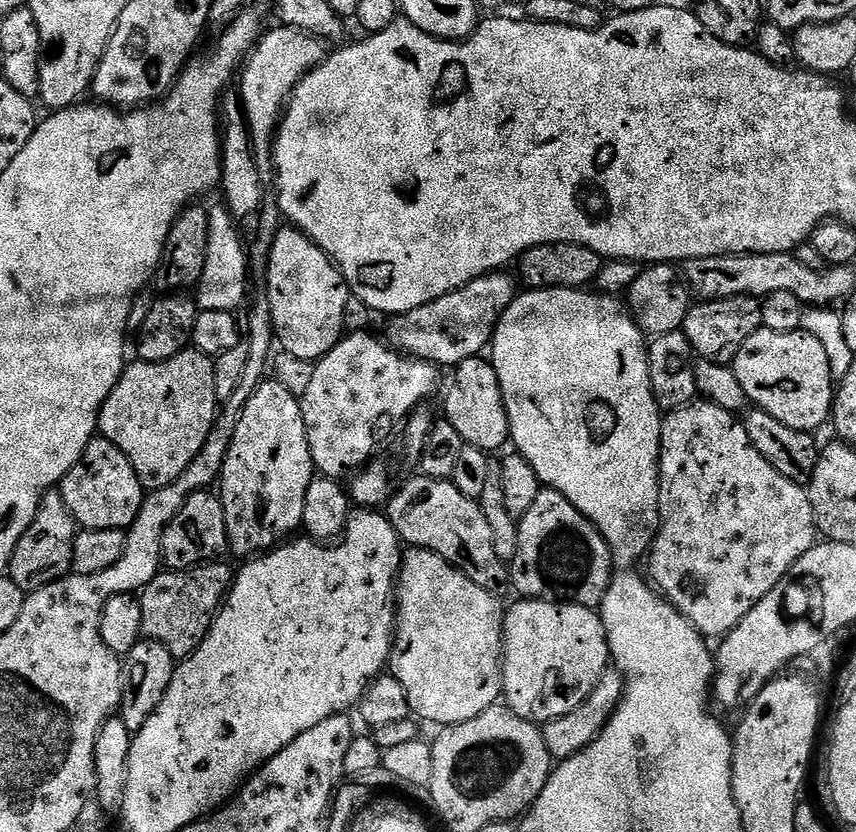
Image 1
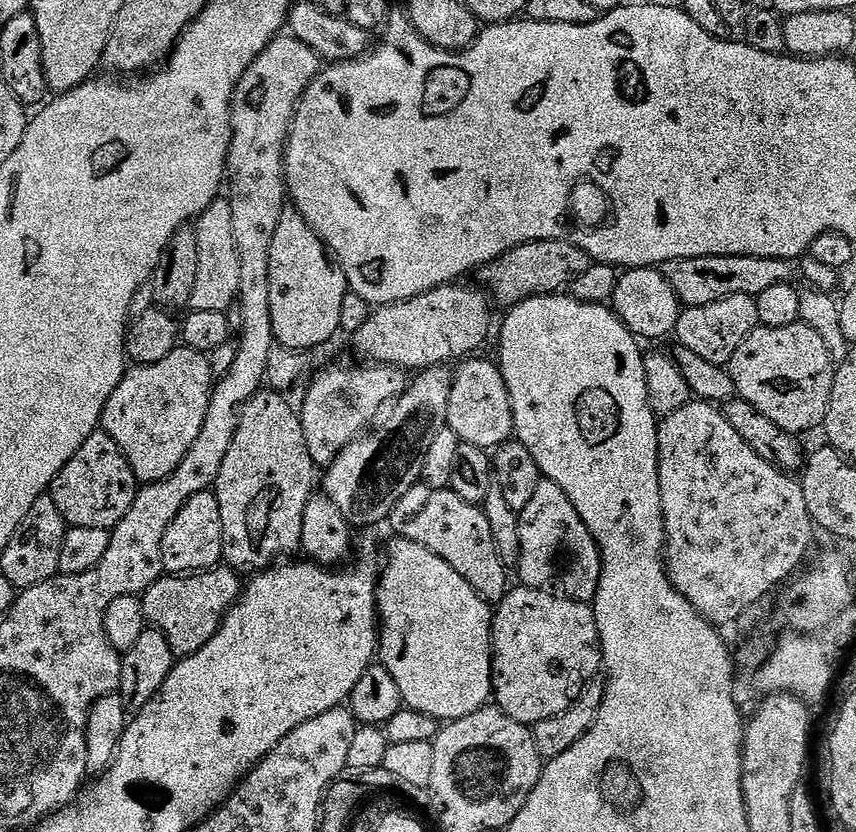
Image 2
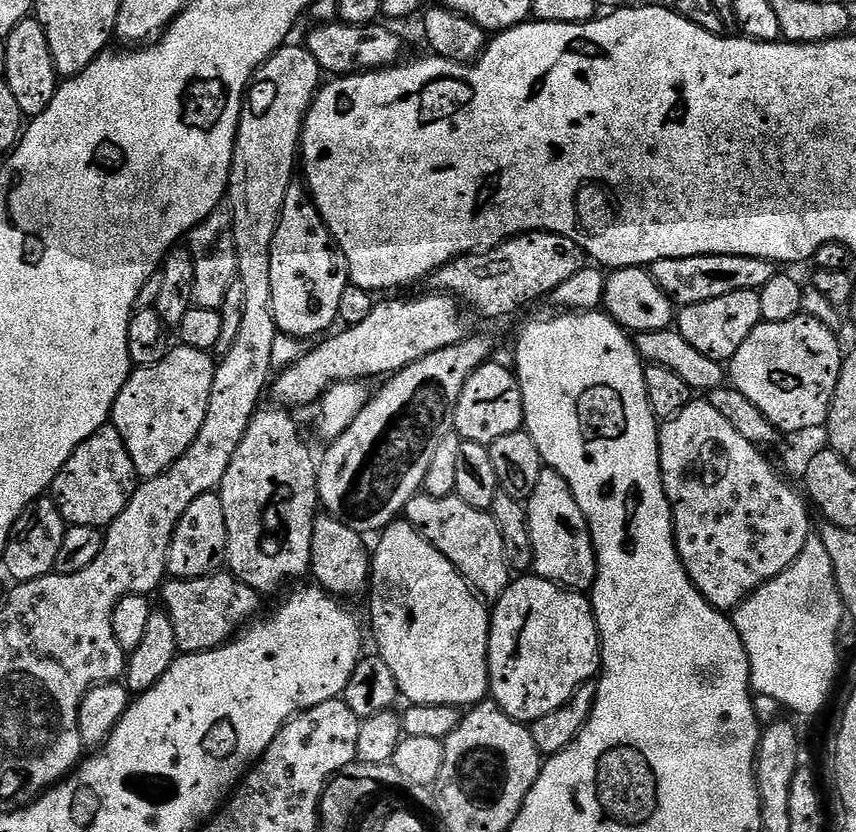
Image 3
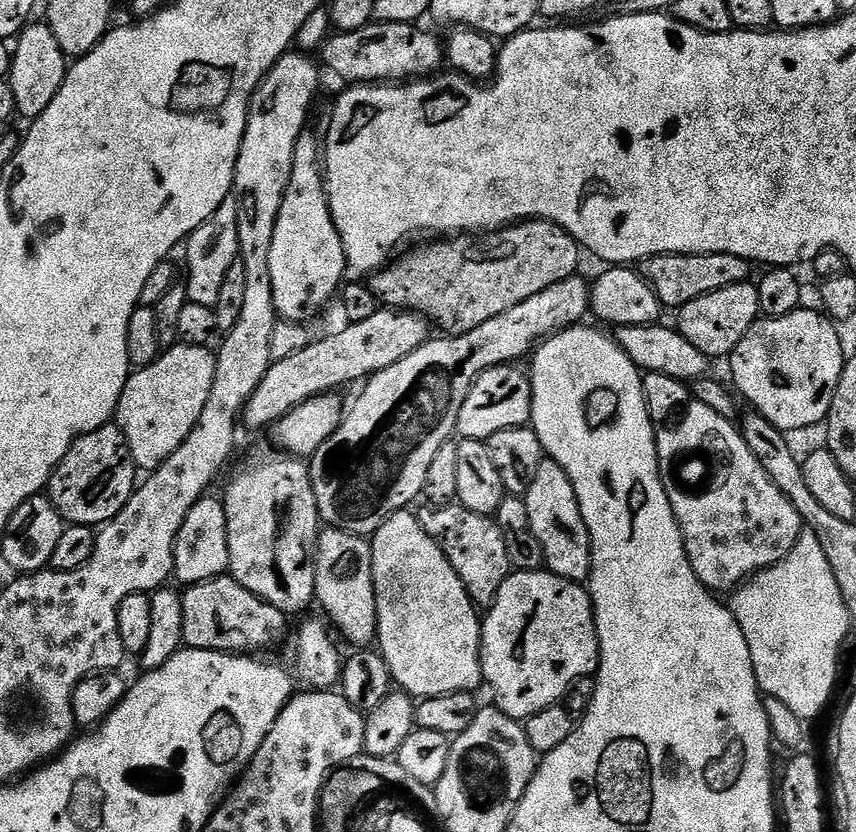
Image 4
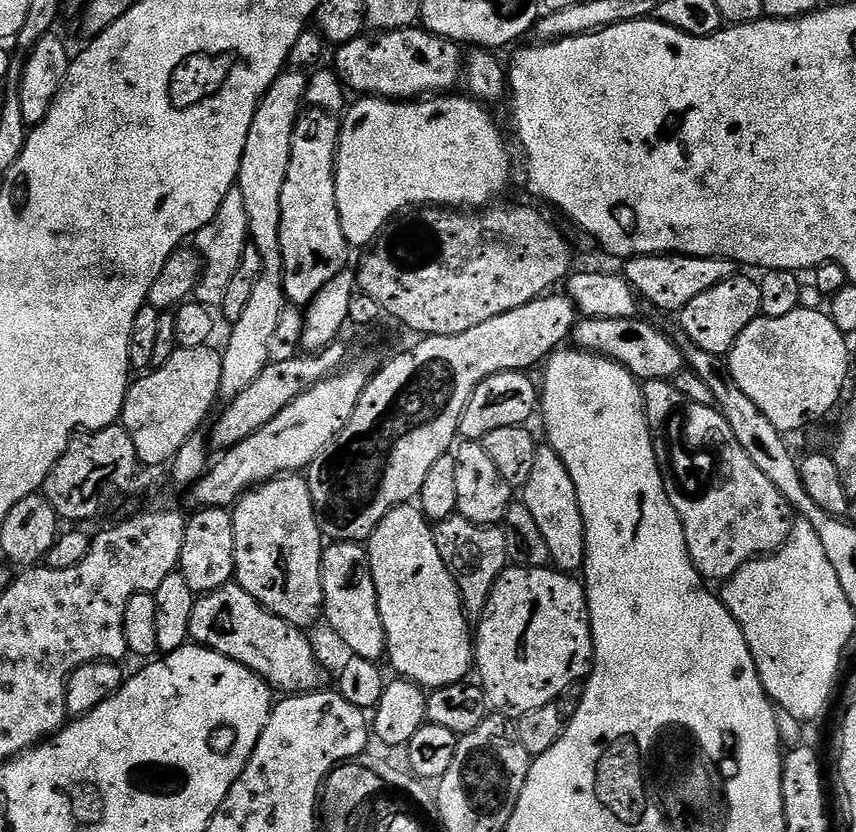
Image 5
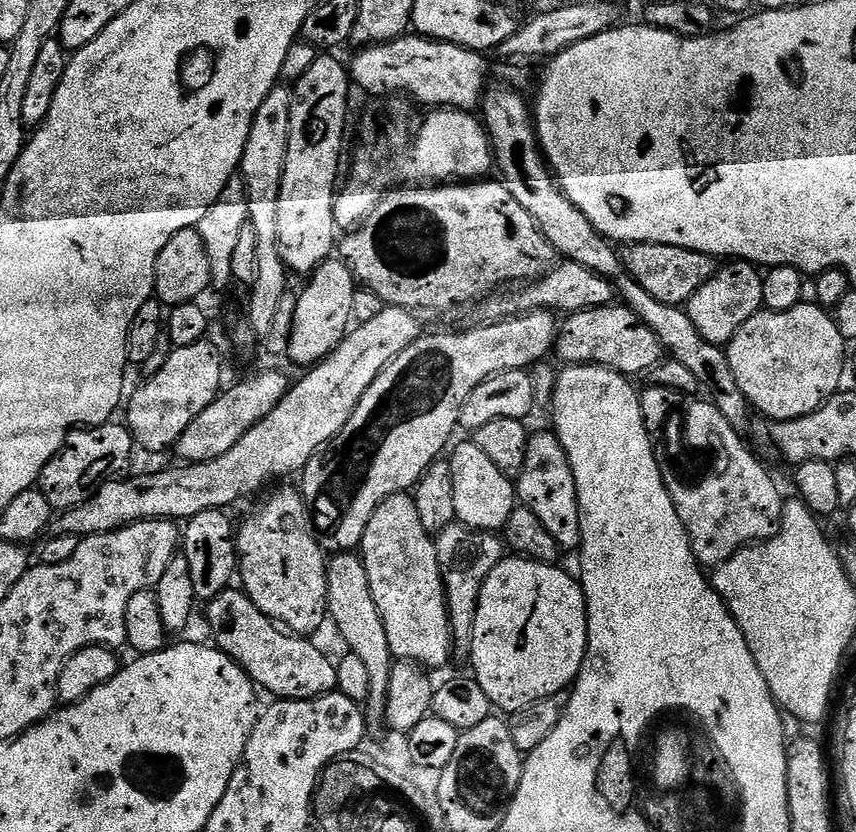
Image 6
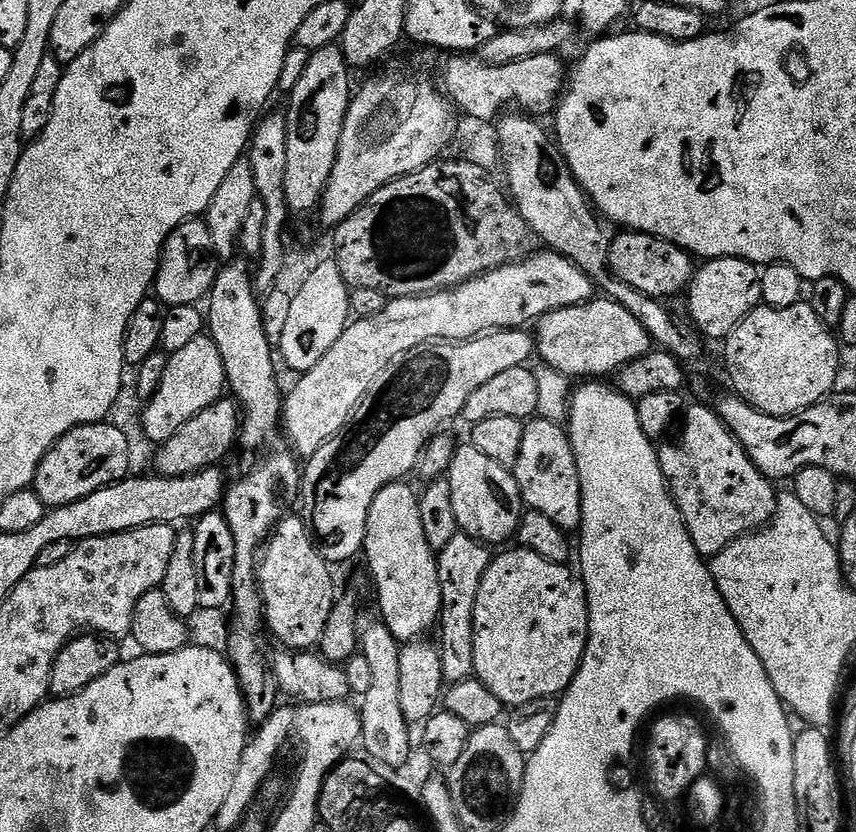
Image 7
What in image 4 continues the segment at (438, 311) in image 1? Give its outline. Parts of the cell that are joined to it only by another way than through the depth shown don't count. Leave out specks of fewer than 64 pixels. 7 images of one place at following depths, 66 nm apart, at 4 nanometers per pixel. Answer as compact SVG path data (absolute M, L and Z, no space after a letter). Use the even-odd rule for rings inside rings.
M377 310L371 318L366 318L366 322L357 324L345 323L341 332L332 332L329 336L313 339L312 344L306 346L304 350L283 358L282 361L273 361L266 370L266 378L258 382L258 390L250 394L250 402L246 402L242 417L243 427L248 428L268 428L271 429L282 417L290 414L302 402L306 402L315 396L326 396L335 393L336 388L343 384L352 384L355 380L359 382L367 381L368 377L386 370L386 366L394 366L394 362L402 362L406 354L414 354L418 346L422 346L430 339L430 324L425 317L415 312L402 312L399 310Z

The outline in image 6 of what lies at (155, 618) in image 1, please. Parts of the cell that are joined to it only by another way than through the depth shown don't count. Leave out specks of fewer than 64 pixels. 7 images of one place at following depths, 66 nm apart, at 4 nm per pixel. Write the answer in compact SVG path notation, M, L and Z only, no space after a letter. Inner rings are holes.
M230 586L213 600L207 601L206 608L208 608L208 624L212 627L213 638L216 639L213 640L215 647L228 655L231 660L236 661L248 673L248 677L263 691L265 688L272 698L276 700L309 700L324 696L327 692L337 691L339 678L334 660L331 660L318 645L311 644L313 642L311 639L282 630L281 625L266 614L262 614L258 610L258 606L254 606L254 602L248 597L247 592L239 587Z

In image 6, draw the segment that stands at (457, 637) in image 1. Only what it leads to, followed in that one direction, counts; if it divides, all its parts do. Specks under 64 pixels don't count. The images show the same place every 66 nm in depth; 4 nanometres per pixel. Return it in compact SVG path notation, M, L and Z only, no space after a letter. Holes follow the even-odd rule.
M396 492L393 496L387 496L378 510L374 510L374 518L370 518L370 526L366 526L366 534L358 552L366 566L366 578L370 578L374 606L378 606L378 614L382 614L393 657L400 662L419 664L428 670L442 667L448 659L451 661L454 656L452 626L448 621L448 599L438 566L436 542L433 533L422 526L422 518L418 518L415 495Z

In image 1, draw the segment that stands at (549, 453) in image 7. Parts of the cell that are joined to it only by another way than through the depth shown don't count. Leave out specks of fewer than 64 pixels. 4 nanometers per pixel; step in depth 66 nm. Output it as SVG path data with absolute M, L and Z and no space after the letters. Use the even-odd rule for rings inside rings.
M541 487L530 510L518 521L518 554L510 561L510 584L530 600L563 598L599 609L614 575L612 552L602 534L562 494Z

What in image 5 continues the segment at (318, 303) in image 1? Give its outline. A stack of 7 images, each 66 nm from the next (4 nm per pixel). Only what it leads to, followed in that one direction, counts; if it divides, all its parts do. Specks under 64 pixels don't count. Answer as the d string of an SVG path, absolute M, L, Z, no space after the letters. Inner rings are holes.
M316 70L308 76L300 117L292 135L292 153L286 182L282 186L282 218L280 219L280 267L284 299L289 305L307 306L331 278L345 271L350 245L342 234L342 222L336 205L336 147L340 137L340 121L346 111L346 89L335 71Z

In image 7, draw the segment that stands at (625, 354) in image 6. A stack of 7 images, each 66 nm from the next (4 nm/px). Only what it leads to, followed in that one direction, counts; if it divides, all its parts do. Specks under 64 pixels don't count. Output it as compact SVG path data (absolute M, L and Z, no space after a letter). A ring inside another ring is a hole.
M593 298L586 304L554 310L540 317L534 328L534 339L536 352L541 356L539 359L573 378L611 377L624 365L648 355L654 348L642 322L638 322L626 306L607 298Z

